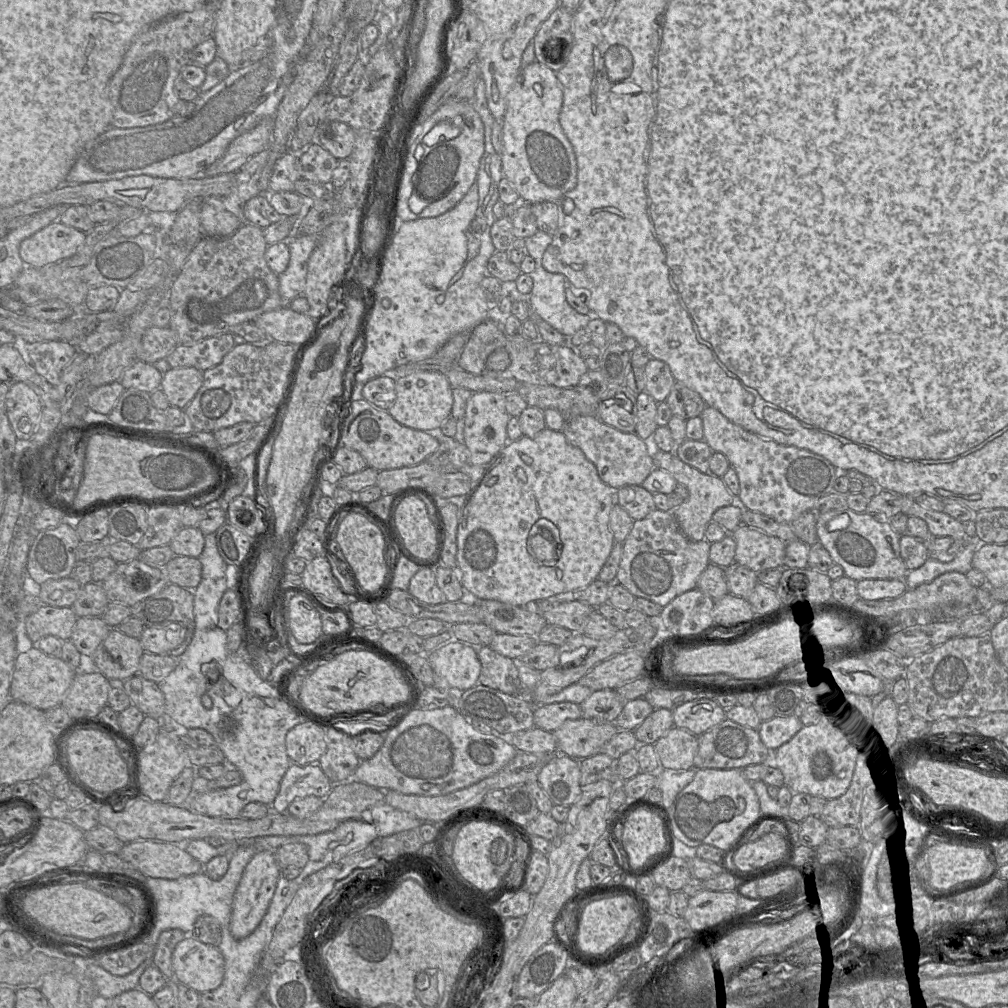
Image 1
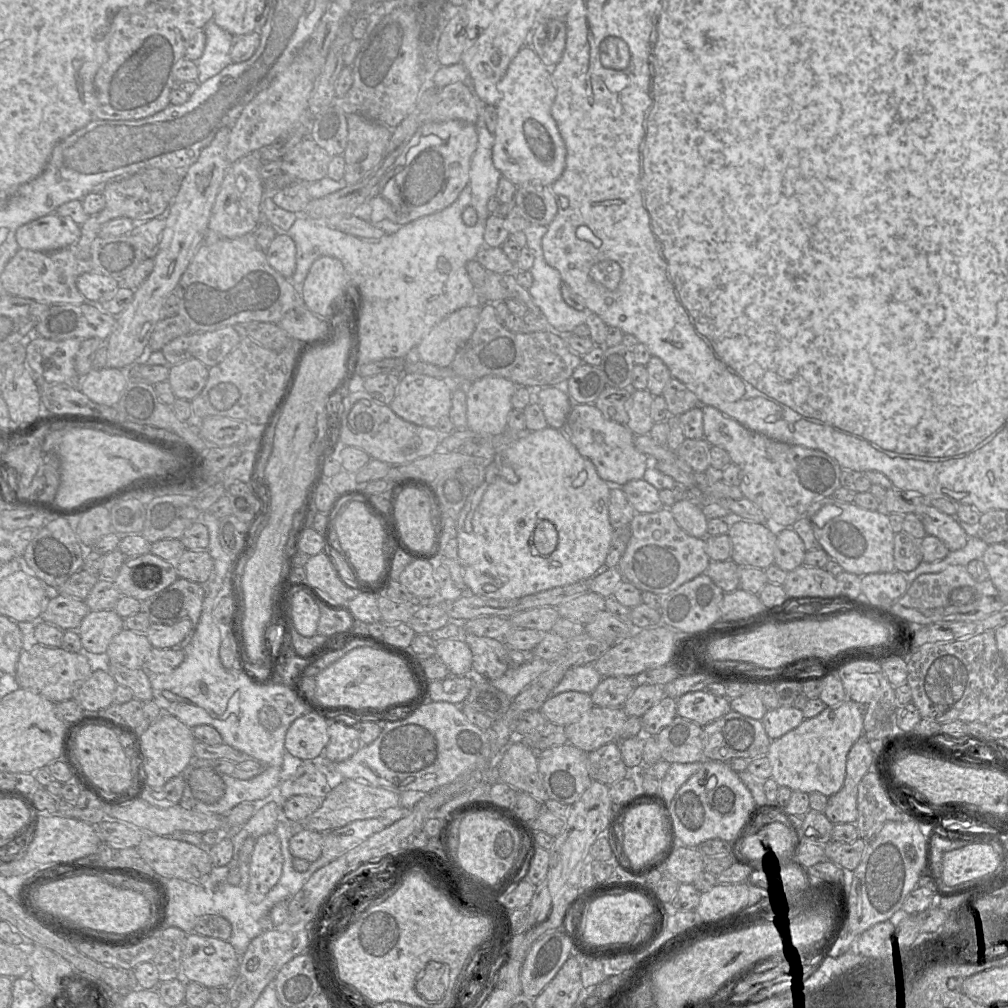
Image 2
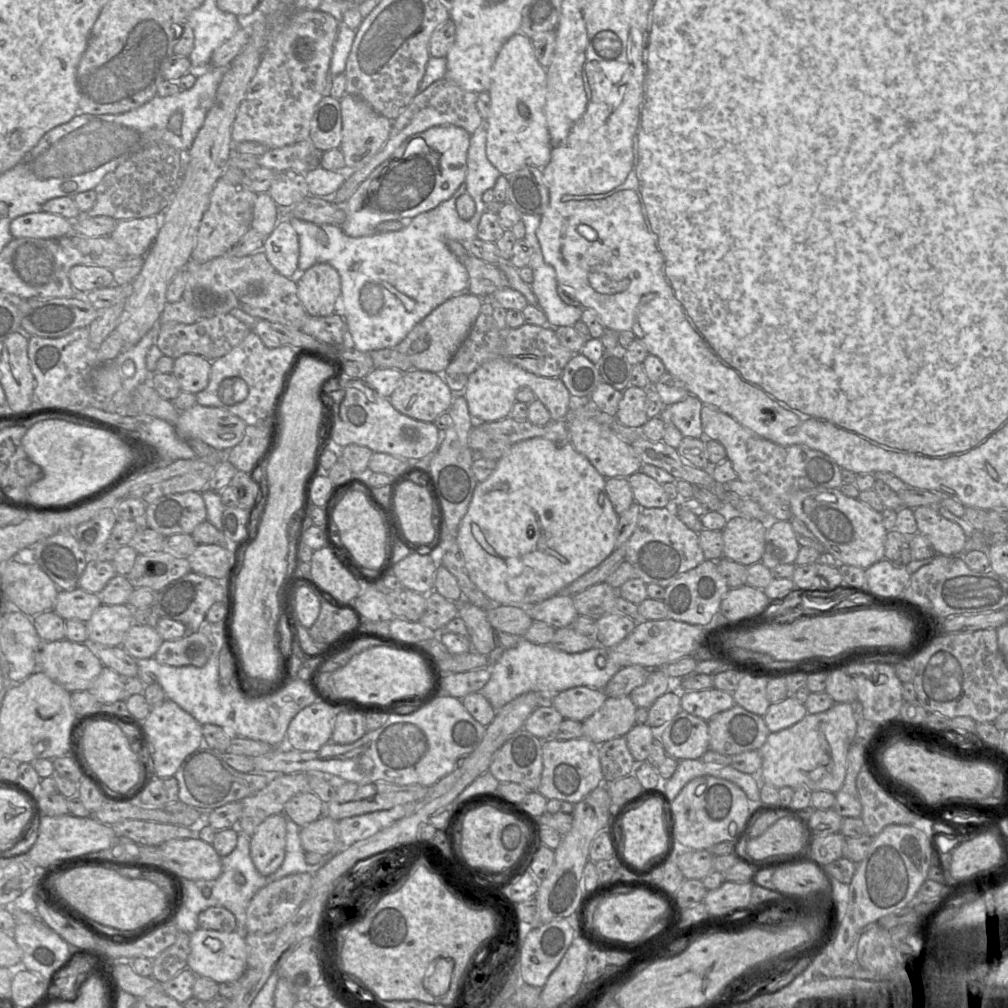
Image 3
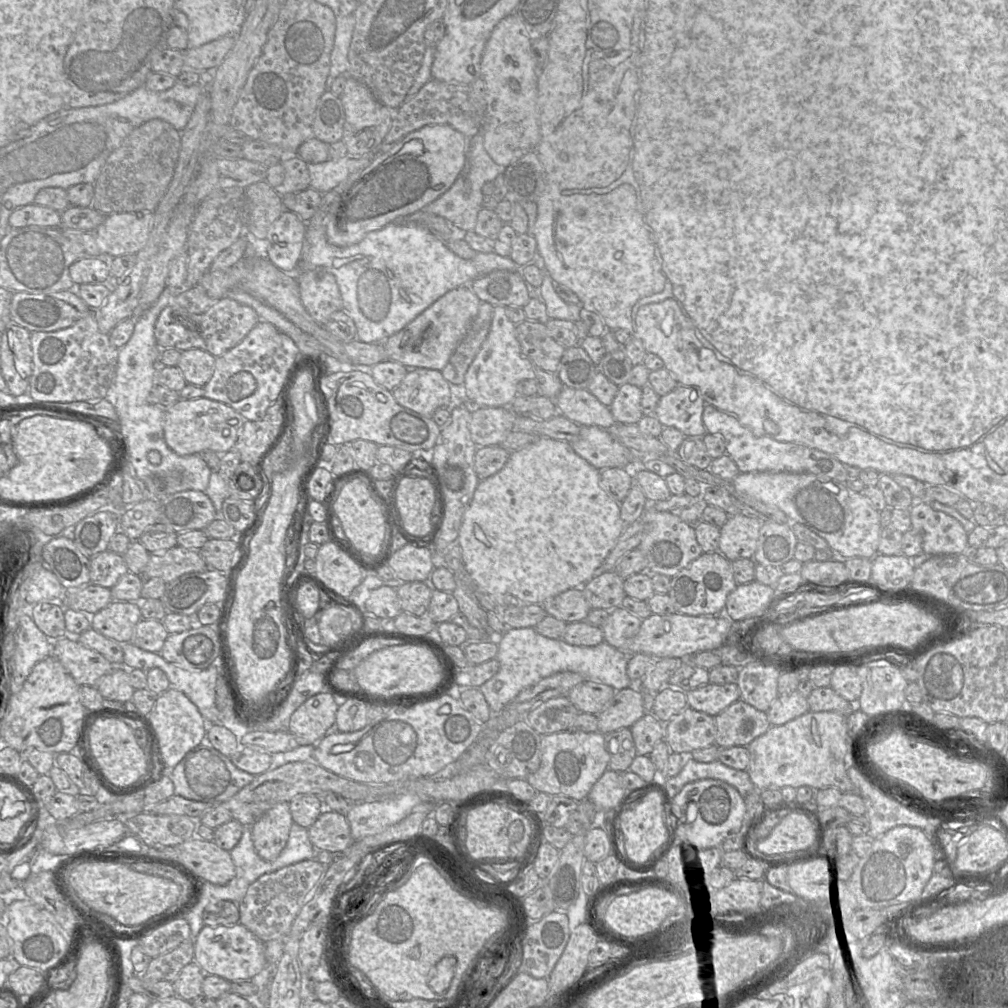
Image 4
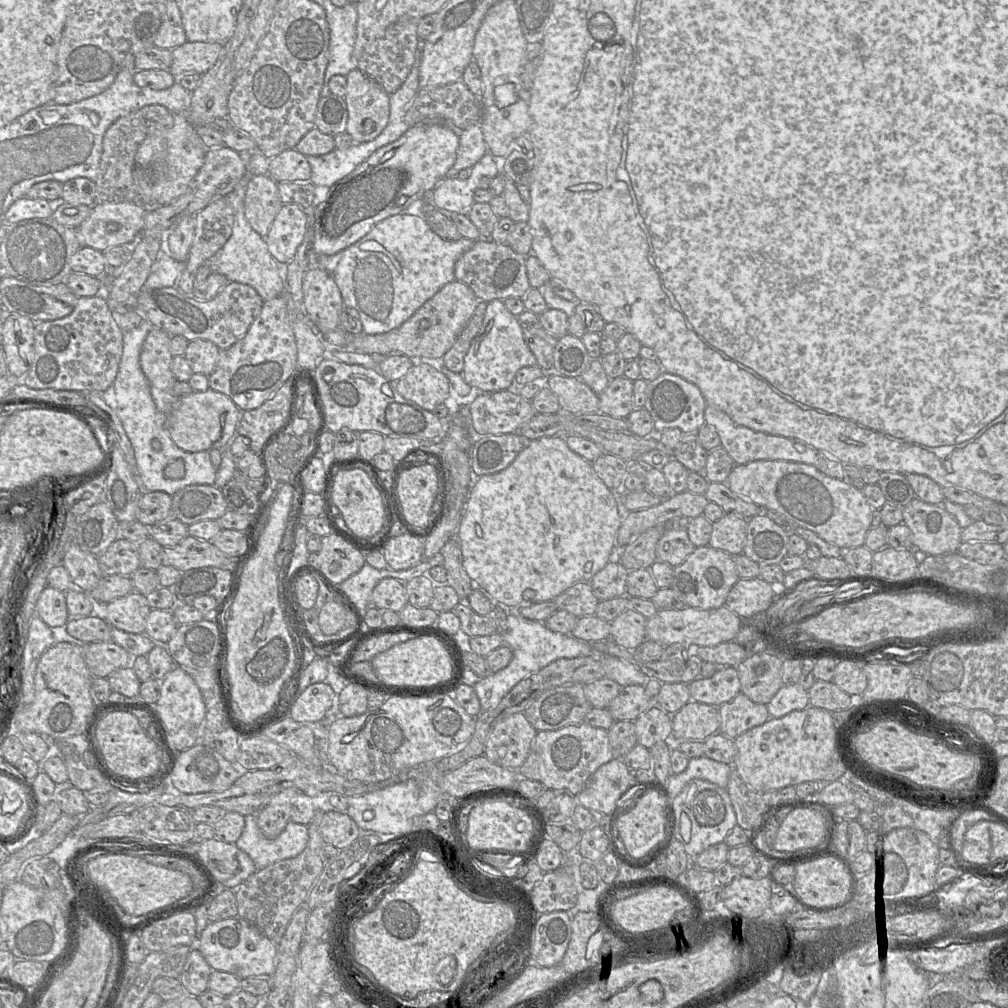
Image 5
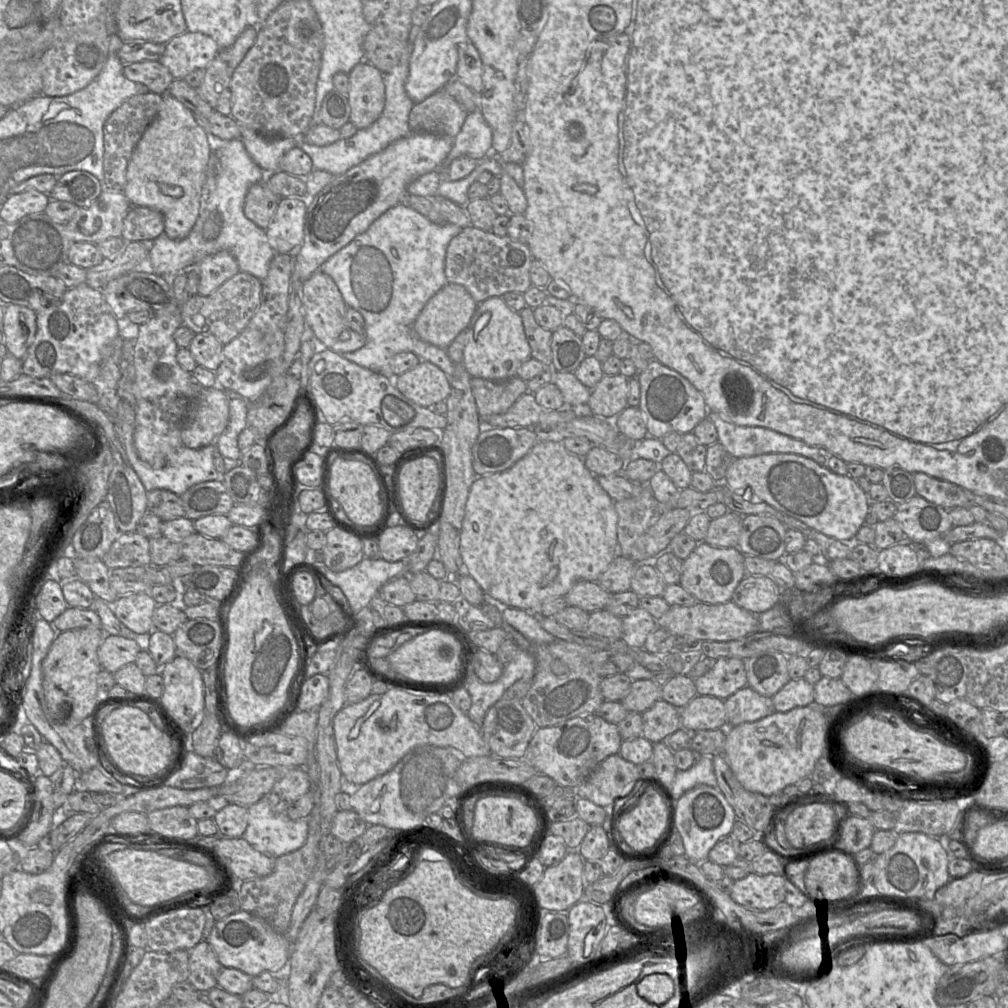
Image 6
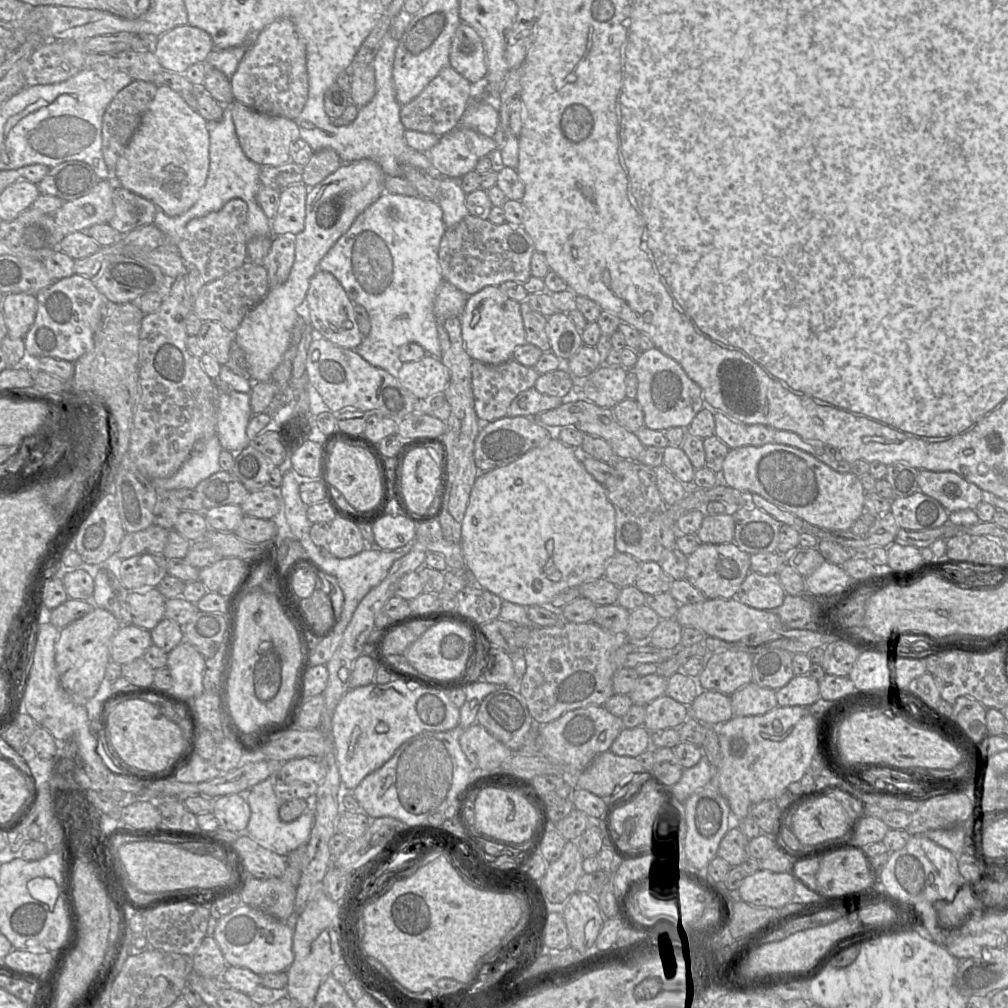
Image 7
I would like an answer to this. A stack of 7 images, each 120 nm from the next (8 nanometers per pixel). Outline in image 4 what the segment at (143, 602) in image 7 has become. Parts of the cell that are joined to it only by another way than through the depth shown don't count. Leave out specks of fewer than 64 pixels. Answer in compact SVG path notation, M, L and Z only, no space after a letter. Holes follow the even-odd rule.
M112 601L90 618L91 628L119 643L127 643L142 619L140 601Z

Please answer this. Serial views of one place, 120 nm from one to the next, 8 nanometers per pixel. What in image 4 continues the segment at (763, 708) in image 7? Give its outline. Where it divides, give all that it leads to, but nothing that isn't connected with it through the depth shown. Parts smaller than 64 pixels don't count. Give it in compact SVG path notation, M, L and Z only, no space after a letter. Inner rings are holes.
M739 699L715 716L715 745L719 748L746 747L770 726L766 712Z

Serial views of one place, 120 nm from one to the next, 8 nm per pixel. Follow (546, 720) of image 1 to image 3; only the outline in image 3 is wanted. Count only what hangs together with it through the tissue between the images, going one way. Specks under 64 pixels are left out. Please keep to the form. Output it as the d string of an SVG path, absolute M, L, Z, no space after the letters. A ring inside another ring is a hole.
M579 686L565 690L550 699L550 704L564 719L583 722L606 701L603 690Z

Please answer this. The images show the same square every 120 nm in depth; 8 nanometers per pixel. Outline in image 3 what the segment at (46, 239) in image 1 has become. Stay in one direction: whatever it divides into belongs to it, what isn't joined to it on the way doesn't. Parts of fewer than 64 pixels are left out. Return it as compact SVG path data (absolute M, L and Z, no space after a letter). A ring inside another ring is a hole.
M40 211L15 218L10 223L10 232L13 238L59 238L73 233L73 221L59 214Z

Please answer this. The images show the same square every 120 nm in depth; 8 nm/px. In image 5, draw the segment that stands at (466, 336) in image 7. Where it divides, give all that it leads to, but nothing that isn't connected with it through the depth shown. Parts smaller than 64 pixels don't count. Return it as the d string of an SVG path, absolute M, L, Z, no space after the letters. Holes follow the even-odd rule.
M503 300L487 303L483 324L473 339L464 358L462 376L474 392L498 392L515 387L515 376L519 369L538 366L534 354L524 341L518 317L511 314Z

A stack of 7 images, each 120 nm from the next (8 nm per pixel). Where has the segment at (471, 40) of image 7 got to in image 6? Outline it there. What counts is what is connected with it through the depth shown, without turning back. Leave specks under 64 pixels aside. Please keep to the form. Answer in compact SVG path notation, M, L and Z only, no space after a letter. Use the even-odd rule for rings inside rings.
M469 40L458 48L456 78L476 93L482 90L482 60L478 50Z

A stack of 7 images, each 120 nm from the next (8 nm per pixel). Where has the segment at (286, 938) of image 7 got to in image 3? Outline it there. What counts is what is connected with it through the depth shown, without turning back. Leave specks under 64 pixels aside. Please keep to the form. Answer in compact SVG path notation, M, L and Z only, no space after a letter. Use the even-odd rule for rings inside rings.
M197 929L190 935L190 952L187 968L197 977L210 978L216 983L238 981L247 968L247 945L241 932L220 932Z

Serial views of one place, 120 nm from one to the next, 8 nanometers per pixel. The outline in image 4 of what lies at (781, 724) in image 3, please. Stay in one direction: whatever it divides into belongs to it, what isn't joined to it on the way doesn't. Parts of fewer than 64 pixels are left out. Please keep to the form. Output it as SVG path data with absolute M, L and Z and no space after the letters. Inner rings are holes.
M797 690L780 694L766 712L771 726L783 725L809 711L808 699Z

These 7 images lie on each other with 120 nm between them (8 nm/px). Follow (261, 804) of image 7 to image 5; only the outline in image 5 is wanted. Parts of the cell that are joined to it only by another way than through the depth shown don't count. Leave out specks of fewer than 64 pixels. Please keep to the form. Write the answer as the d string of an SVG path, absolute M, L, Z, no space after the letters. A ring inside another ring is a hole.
M256 815L245 816L245 826L235 845L247 853L257 870L278 861L294 858L308 844L308 827L289 821L284 830L274 839L266 838L258 828Z

